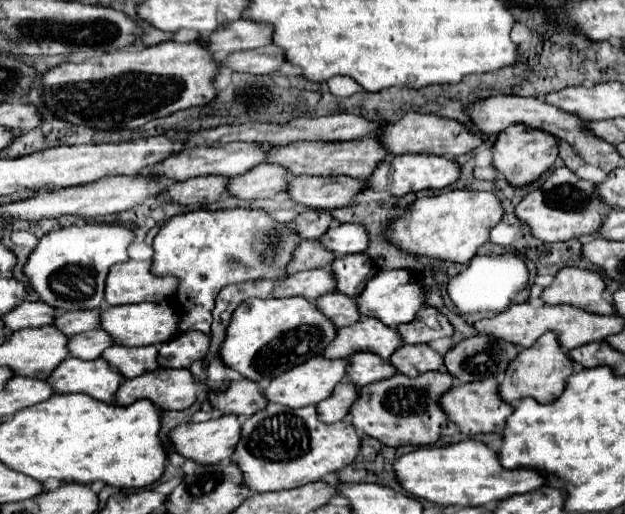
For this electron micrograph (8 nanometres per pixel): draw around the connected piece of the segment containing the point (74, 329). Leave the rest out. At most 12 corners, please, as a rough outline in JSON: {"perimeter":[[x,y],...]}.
{"perimeter":[[98,309],[62,313],[54,321],[68,337],[96,329]]}

